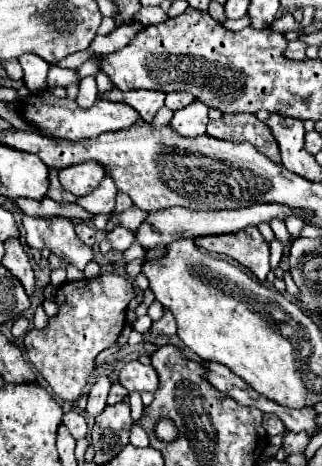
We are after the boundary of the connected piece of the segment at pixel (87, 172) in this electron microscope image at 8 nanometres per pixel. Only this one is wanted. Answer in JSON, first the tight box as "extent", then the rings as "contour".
{"extent":[58,161,104,197],"contour":[[[86,161],[74,167],[60,169],[58,177],[64,189],[74,193],[76,197],[84,197],[92,193],[98,187],[98,183],[104,179],[104,169],[96,161]]]}

